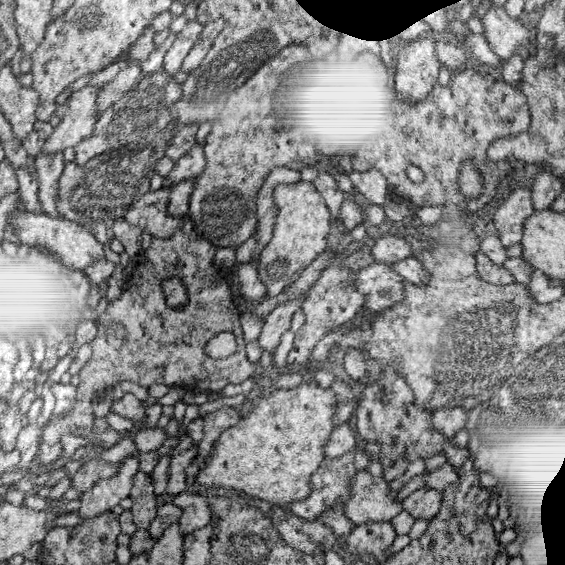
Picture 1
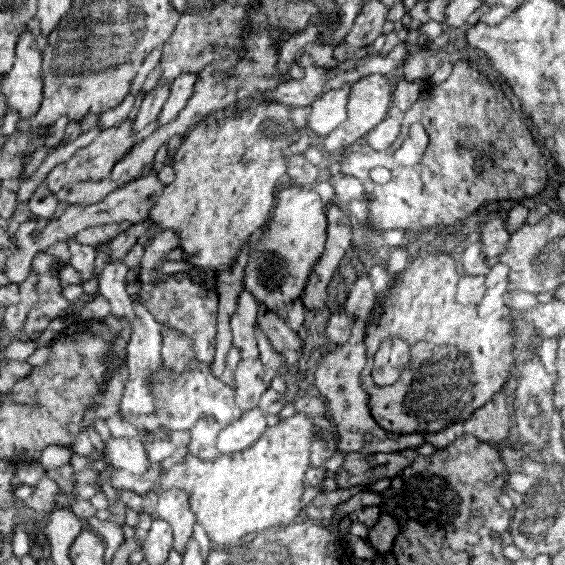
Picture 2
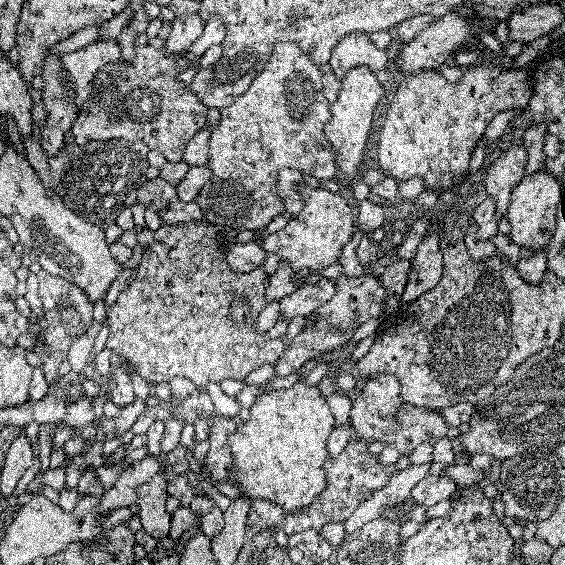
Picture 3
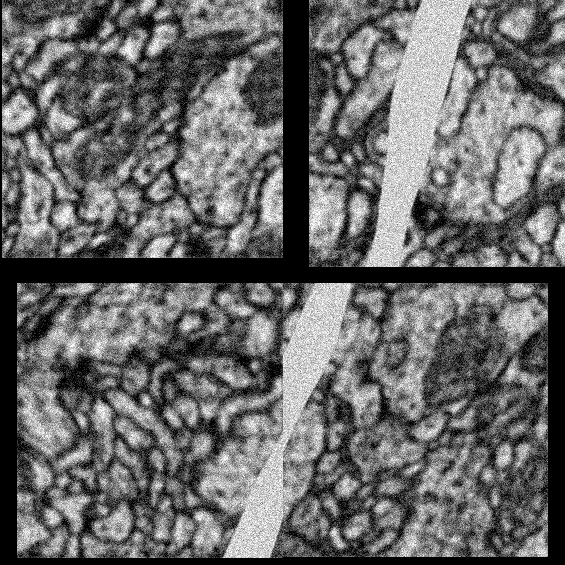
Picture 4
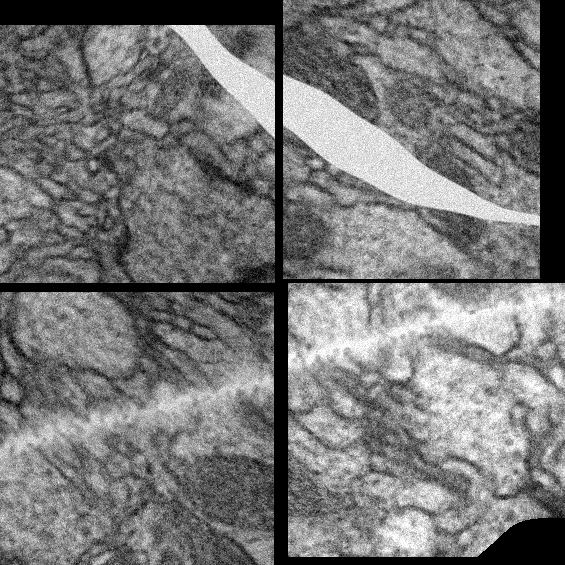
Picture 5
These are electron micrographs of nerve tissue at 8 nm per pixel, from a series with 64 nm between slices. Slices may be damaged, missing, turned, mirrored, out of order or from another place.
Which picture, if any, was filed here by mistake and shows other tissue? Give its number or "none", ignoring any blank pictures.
none

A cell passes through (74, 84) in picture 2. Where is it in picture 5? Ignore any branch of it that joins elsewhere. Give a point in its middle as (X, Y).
(483, 59)

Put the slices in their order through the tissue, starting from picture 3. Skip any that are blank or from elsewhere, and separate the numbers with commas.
3, 5, 1, 4, 2

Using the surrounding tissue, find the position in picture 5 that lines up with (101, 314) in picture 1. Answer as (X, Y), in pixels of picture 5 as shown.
(176, 140)

